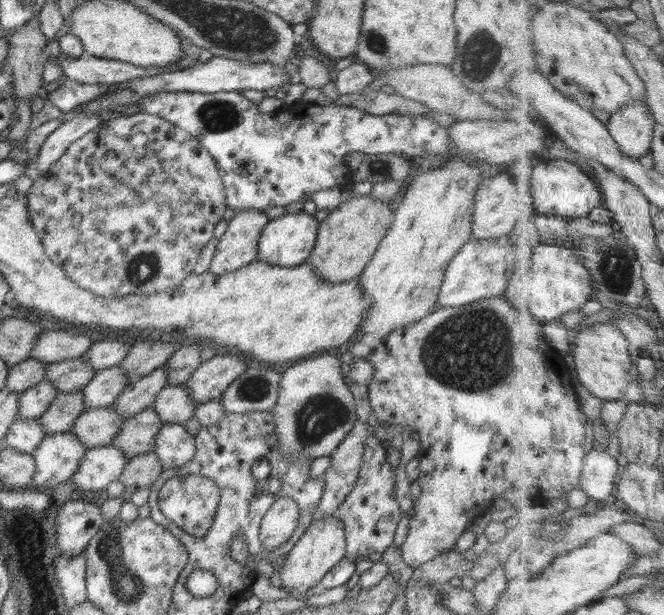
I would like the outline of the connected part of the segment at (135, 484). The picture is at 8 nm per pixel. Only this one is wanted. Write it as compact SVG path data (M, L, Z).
M145 453L127 460L119 481L124 485L125 490L134 492L150 487L162 471L158 456L155 453Z

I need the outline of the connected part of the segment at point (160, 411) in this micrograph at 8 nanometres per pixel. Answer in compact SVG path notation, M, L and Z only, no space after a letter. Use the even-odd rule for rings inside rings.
M184 385L166 386L152 403L154 412L163 424L185 425L194 415L194 402Z

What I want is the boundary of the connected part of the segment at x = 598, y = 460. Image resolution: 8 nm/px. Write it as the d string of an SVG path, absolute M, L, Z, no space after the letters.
M594 450L588 454L581 476L581 488L596 502L608 504L613 501L612 490L618 486L616 478L620 472L618 460L607 452Z

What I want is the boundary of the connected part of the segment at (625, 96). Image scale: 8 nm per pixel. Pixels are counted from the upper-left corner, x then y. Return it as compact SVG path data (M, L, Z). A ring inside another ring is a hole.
M561 1L540 2L534 20L535 48L540 70L566 96L575 100L580 106L593 110L604 110L611 116L640 99L647 104L646 82L638 74L634 63L626 53L625 45L614 35L608 24L597 19L595 13L577 7L572 3Z

